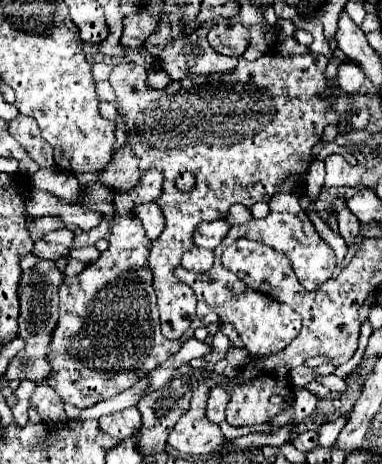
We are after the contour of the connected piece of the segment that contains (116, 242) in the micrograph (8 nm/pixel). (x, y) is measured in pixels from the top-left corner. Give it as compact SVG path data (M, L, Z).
M148 170L136 190L132 194L114 194L114 206L118 218L112 224L110 248L100 254L94 264L88 264L84 272L74 278L64 278L60 286L60 316L58 324L50 336L50 352L48 352L48 384L64 398L66 404L76 408L90 408L100 400L116 396L134 386L142 376L146 376L152 368L162 364L166 358L176 354L182 346L182 338L166 340L160 334L160 320L156 310L156 296L152 288L152 272L148 268L148 250L150 240L146 238L144 226L140 220L132 218L132 208L142 202L154 202L162 192L162 174L158 170Z

